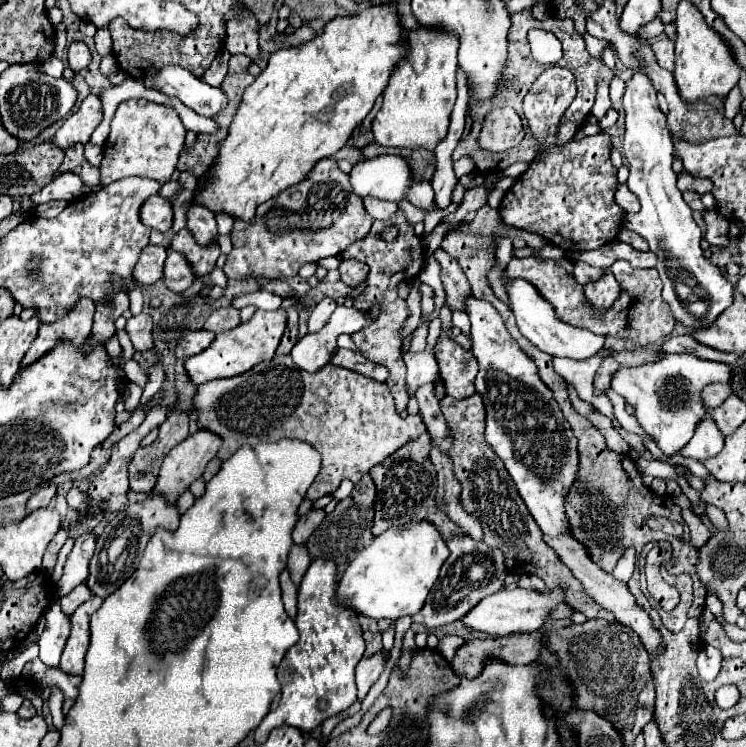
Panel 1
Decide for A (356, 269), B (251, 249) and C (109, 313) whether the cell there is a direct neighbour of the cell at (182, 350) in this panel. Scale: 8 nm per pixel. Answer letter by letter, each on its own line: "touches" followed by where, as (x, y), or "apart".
A: apart
B: apart
C: apart

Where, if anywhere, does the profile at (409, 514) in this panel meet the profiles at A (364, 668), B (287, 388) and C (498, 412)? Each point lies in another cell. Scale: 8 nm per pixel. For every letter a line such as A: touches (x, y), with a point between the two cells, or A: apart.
A: apart
B: touches (396, 450)
C: apart

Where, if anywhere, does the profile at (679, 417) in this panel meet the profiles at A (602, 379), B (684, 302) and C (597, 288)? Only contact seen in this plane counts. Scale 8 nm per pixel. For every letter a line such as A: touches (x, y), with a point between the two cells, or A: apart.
A: touches (613, 376)
B: apart
C: apart

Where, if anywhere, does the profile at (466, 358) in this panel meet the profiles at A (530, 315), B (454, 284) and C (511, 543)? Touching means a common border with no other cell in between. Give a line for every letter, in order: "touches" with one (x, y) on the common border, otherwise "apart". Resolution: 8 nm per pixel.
A: apart
B: apart
C: touches (459, 399)

